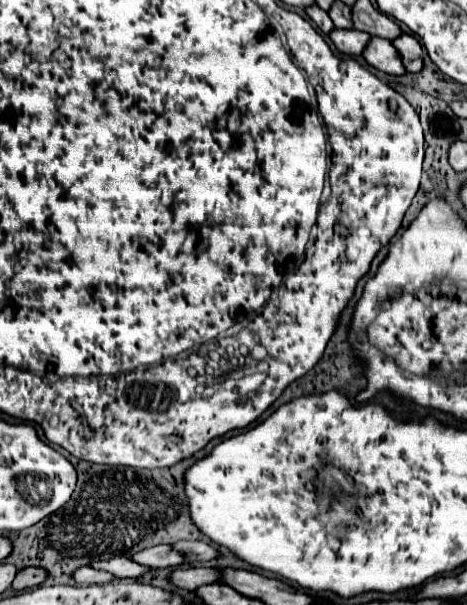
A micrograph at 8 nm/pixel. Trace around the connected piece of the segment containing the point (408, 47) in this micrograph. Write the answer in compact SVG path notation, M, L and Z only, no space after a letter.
M401 33L401 37L397 37L397 41L393 45L399 51L399 55L403 59L403 65L409 73L421 71L421 67L423 67L423 47L413 35Z

